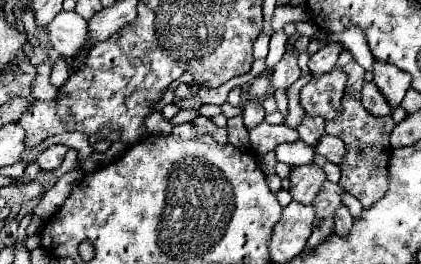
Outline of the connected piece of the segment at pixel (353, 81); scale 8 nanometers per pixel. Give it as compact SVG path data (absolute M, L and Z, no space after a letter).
M343 50L339 60L337 60L337 68L343 70L347 74L347 84L345 84L345 94L341 100L341 114L337 120L327 120L325 122L325 132L331 136L337 136L343 140L345 144L345 156L341 160L341 180L339 186L343 190L347 190L349 194L353 194L363 208L373 206L387 190L387 162L389 162L389 154L391 154L391 144L389 144L389 134L395 128L395 122L391 116L373 116L369 114L363 104L361 104L361 86L365 82L365 70L353 60L353 56Z

